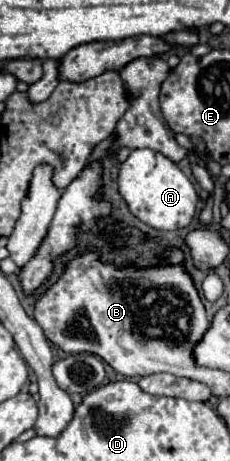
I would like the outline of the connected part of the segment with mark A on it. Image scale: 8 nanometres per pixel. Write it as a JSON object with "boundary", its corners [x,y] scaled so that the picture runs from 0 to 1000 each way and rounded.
{"boundary":[[[587,323],[517,367],[517,419],[535,423],[561,458],[630,488],[691,501],[804,497],[848,475],[857,414],[804,375],[717,336],[657,323]]]}

